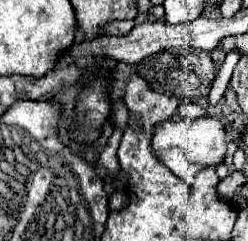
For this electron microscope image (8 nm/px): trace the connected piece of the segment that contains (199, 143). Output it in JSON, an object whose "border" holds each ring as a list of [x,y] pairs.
{"border":[[[201,116],[195,120],[177,120],[169,118],[165,122],[159,122],[153,126],[153,138],[151,138],[153,154],[167,164],[175,174],[191,182],[199,170],[205,166],[215,166],[225,158],[225,130],[223,124],[215,118]]]}

